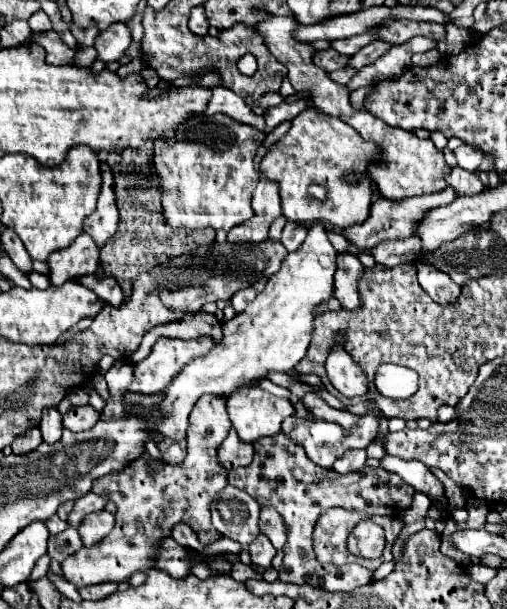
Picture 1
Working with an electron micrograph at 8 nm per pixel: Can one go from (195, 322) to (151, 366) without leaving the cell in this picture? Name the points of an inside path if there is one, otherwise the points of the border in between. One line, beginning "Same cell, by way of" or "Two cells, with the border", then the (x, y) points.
Two cells, with the border (132, 364), (137, 364), (143, 361), (143, 359), (147, 358), (154, 344), (160, 338), (190, 340), (198, 339), (202, 336), (211, 336), (216, 342)

